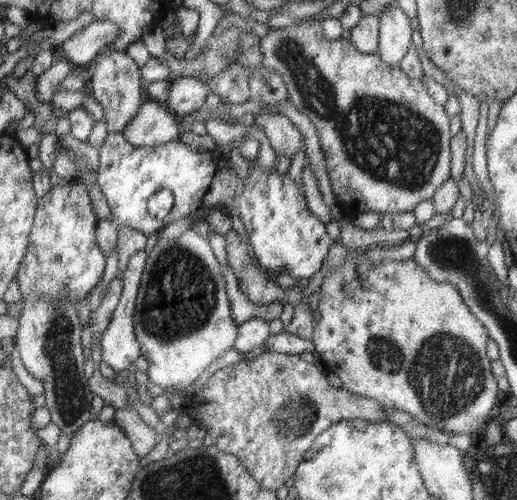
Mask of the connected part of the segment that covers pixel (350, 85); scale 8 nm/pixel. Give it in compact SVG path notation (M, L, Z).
M307 21L304 23L297 23L297 25L289 25L289 27L283 27L281 29L271 29L268 33L260 39L261 51L264 54L264 61L261 63L262 68L266 67L268 69L276 70L281 74L281 78L285 83L286 89L288 91L288 99L293 101L293 105L297 106L297 109L301 110L301 113L305 114L309 121L315 126L320 144L322 145L323 153L325 154L326 168L328 171L328 176L330 177L330 185L332 190L336 194L337 198L339 198L339 206L341 206L341 213L351 220L354 219L359 214L365 212L375 212L375 213L395 213L395 212L413 212L417 206L420 205L421 202L432 199L435 195L435 191L449 179L449 163L452 163L451 154L452 151L449 151L449 139L451 139L451 131L449 131L449 115L445 113L445 109L441 107L441 105L437 105L429 92L426 89L426 86L423 83L423 80L426 79L425 75L422 76L421 80L412 81L408 78L408 75L405 74L403 70L401 70L400 64L393 64L393 66L387 66L384 60L381 59L379 54L370 54L361 52L356 44L351 42L351 40L347 40L346 38L339 39L329 39L323 35L323 27L319 21Z

